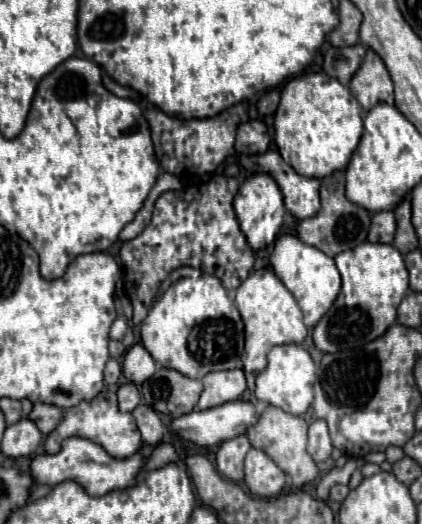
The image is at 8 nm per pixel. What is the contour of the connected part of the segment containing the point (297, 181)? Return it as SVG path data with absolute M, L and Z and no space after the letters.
M268 150L264 154L244 156L242 164L248 172L266 172L278 182L278 186L284 194L284 204L296 220L306 220L306 218L312 218L318 214L320 182L316 178L304 178L304 176L296 174L292 170L292 166L288 166L280 158L278 152Z

